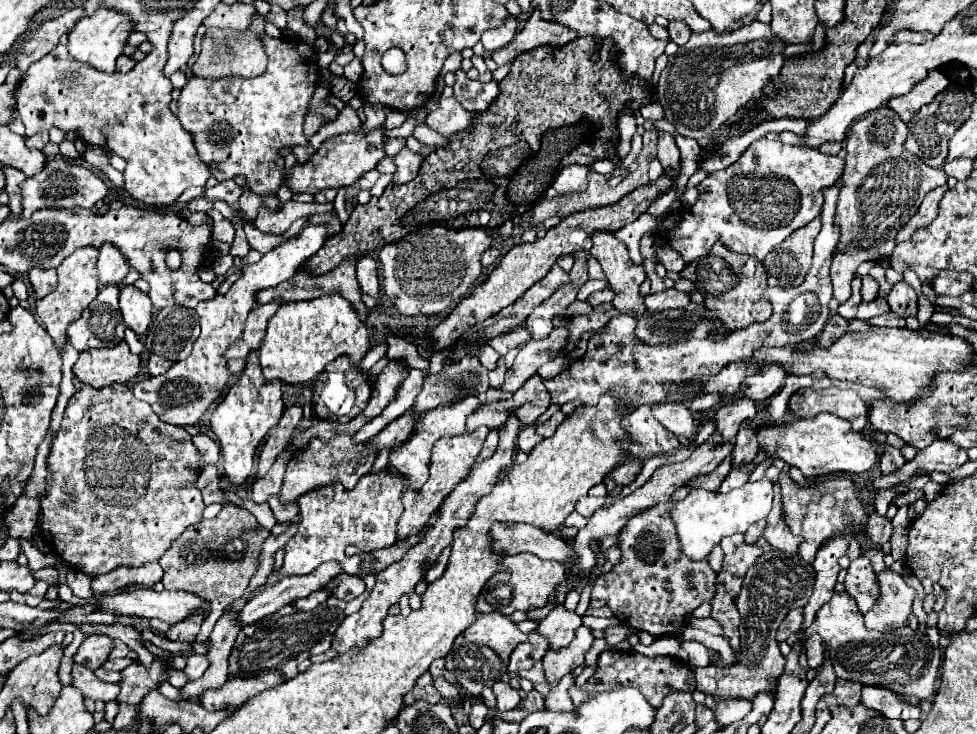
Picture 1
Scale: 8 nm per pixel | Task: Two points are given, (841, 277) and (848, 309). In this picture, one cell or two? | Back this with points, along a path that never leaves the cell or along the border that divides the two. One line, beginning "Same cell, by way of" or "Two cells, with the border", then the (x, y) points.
Two cells, with the border (840, 304), (848, 301), (849, 296), (851, 296), (852, 281), (854, 280), (854, 277), (857, 277)

